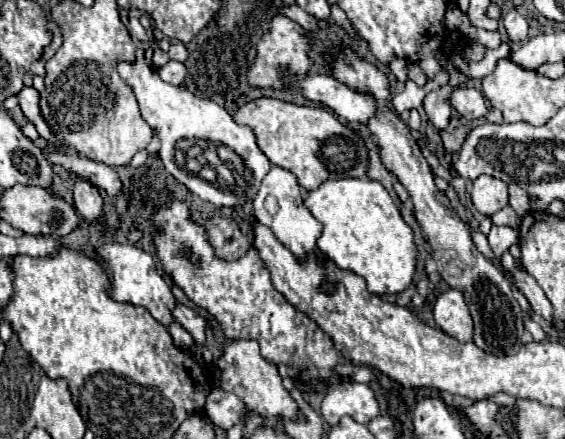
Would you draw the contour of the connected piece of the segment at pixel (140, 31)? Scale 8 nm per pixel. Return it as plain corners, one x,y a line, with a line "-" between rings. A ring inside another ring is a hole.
135,17
129,18
128,30
132,37
136,37
137,39
139,39
141,41
149,40
149,38
146,34
146,30
141,25
138,18
135,18

